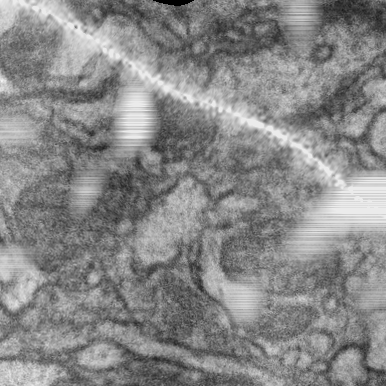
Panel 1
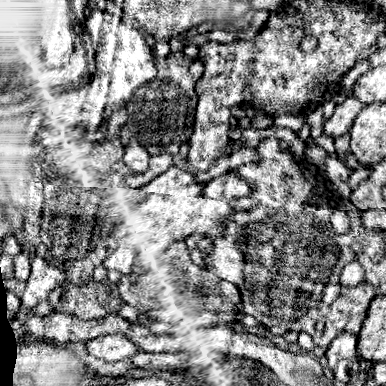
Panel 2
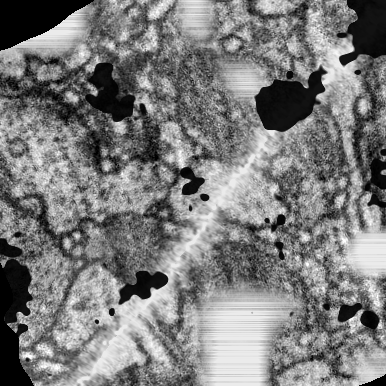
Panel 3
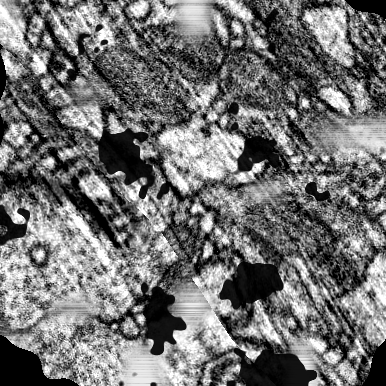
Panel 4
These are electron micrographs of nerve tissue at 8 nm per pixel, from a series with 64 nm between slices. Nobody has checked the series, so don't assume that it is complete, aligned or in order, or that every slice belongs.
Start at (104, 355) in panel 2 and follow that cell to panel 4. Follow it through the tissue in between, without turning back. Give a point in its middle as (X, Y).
(335, 98)

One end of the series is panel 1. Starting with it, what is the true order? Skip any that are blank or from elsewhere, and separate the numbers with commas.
1, 2, 3, 4

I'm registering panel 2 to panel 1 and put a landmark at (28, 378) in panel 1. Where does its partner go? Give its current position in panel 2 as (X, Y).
(43, 365)

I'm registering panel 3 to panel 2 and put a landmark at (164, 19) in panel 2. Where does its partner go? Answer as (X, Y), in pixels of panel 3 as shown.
(51, 273)

